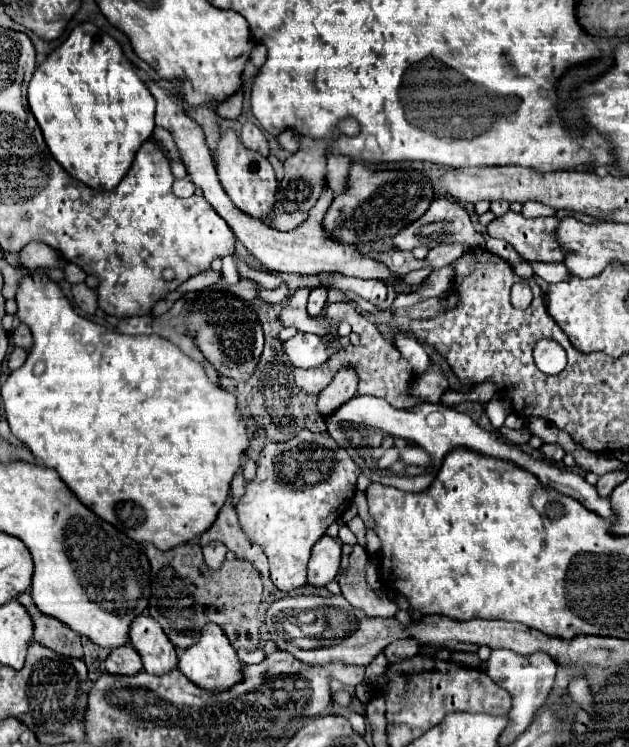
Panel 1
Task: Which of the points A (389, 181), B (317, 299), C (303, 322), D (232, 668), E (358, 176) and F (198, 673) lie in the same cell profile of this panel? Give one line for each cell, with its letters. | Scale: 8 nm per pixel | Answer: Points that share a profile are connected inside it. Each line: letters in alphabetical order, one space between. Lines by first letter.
A E
B
C
D F

